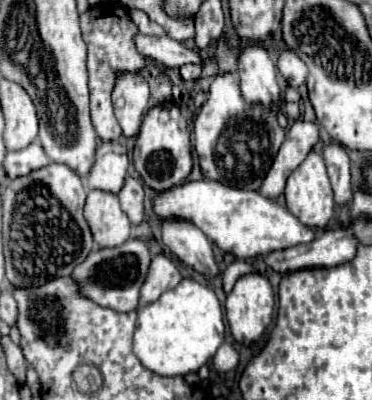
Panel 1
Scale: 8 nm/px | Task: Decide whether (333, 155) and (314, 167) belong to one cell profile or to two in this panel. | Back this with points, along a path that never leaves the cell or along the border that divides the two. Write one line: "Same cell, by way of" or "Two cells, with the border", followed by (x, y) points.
Two cells, with the border (321, 151), (327, 167), (329, 180), (333, 189), (335, 206)

